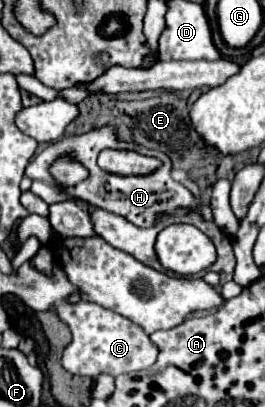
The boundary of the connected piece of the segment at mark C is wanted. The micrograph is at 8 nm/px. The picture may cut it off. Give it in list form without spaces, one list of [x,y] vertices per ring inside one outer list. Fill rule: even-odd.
[[[85,297],[77,305],[63,301],[55,307],[55,311],[73,333],[73,341],[63,351],[61,359],[63,367],[73,375],[85,375],[93,379],[99,373],[109,373],[117,377],[121,373],[145,369],[157,359],[157,349],[151,345],[149,335],[139,325],[109,309],[103,309],[101,305],[85,301]]]

